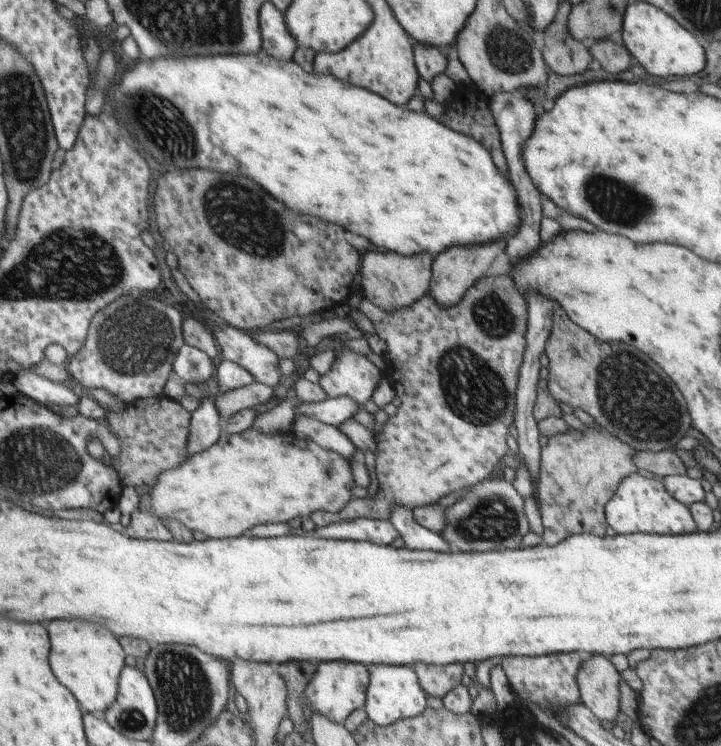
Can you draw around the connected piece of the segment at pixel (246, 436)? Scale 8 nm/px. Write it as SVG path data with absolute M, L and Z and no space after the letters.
M251 427L234 435L223 432L215 446L190 456L179 468L163 472L157 484L144 492L150 498L149 512L157 518L175 518L193 532L202 532L209 539L222 539L243 536L262 524L286 523L296 517L310 518L317 512L338 513L353 500L350 493L353 486L349 461L339 454L317 448L313 441L295 444L293 430L267 434Z

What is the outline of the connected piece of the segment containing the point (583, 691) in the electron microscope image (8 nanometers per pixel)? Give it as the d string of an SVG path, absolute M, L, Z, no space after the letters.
M601 654L588 655L578 670L579 700L600 720L615 721L621 692L619 672L610 659Z

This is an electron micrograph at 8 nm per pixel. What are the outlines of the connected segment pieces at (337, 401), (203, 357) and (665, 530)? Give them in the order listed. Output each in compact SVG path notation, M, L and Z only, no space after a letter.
M349 396L326 397L318 403L303 403L295 406L295 414L297 416L303 414L323 424L337 427L343 420L352 418L359 408Z
M183 345L174 362L174 373L187 384L202 384L213 376L216 367L211 356L199 348Z
M637 472L630 475L631 478L627 478L623 486L619 486L619 494L615 494L615 498L610 498L611 506L607 506L606 524L617 534L682 535L698 530L690 509L675 499L663 486L663 482L653 477L645 478Z

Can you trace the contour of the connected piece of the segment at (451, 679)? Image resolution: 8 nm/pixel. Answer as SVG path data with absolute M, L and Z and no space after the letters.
M417 662L413 668L425 694L441 698L461 683L463 674L462 663L435 665L433 663Z

